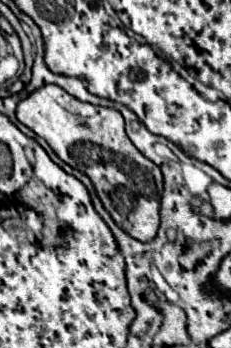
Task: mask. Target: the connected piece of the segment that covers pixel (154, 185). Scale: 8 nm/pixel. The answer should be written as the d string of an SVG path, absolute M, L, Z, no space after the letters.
M44 85L18 103L16 117L38 137L46 139L64 163L90 177L104 209L122 231L142 243L156 237L160 225L162 171L132 145L124 131L124 119L116 109L82 103L58 85Z

